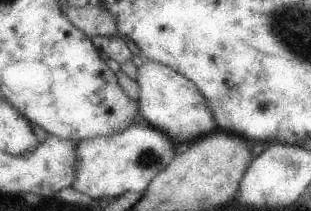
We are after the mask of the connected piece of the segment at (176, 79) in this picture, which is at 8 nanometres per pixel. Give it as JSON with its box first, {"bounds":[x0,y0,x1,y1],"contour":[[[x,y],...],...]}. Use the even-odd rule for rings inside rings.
{"bounds":[134,60,218,148],"contour":[[[143,60],[142,65],[134,70],[137,72],[134,81],[138,86],[139,113],[149,125],[163,132],[178,148],[218,128],[203,94],[191,80],[155,61]]]}

